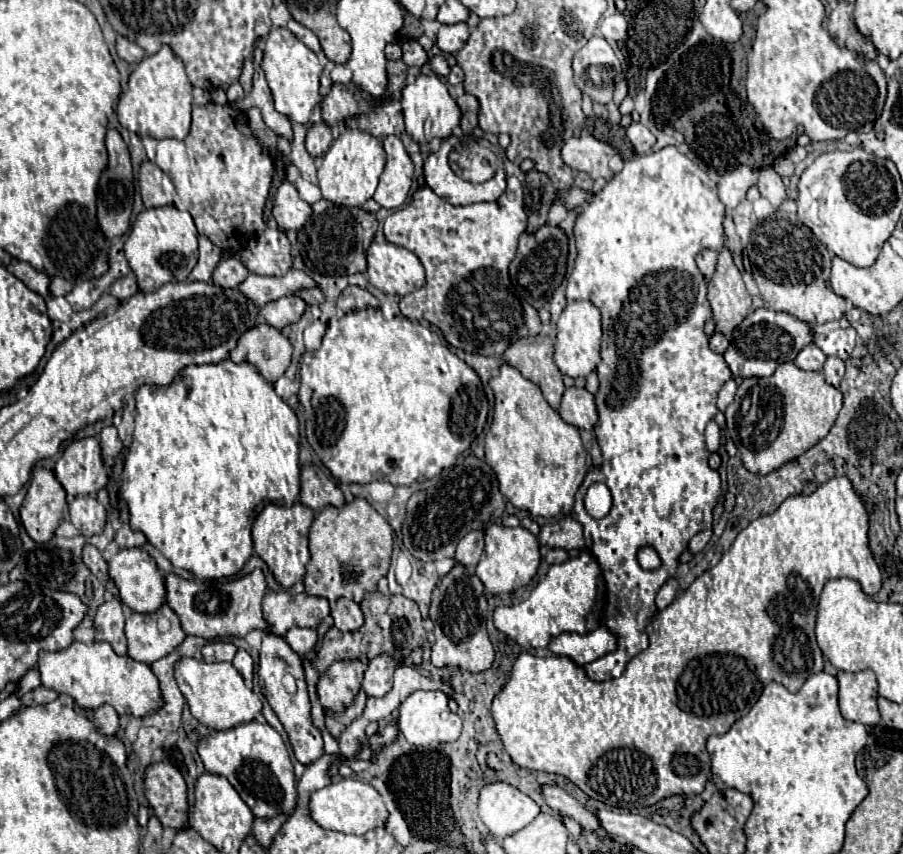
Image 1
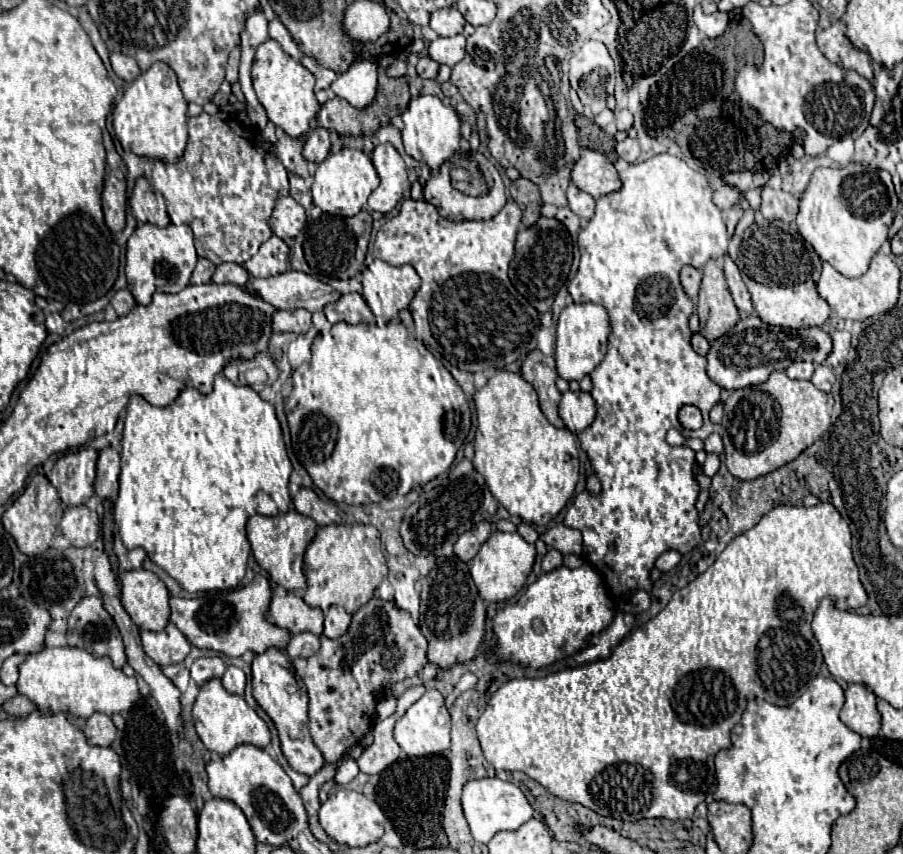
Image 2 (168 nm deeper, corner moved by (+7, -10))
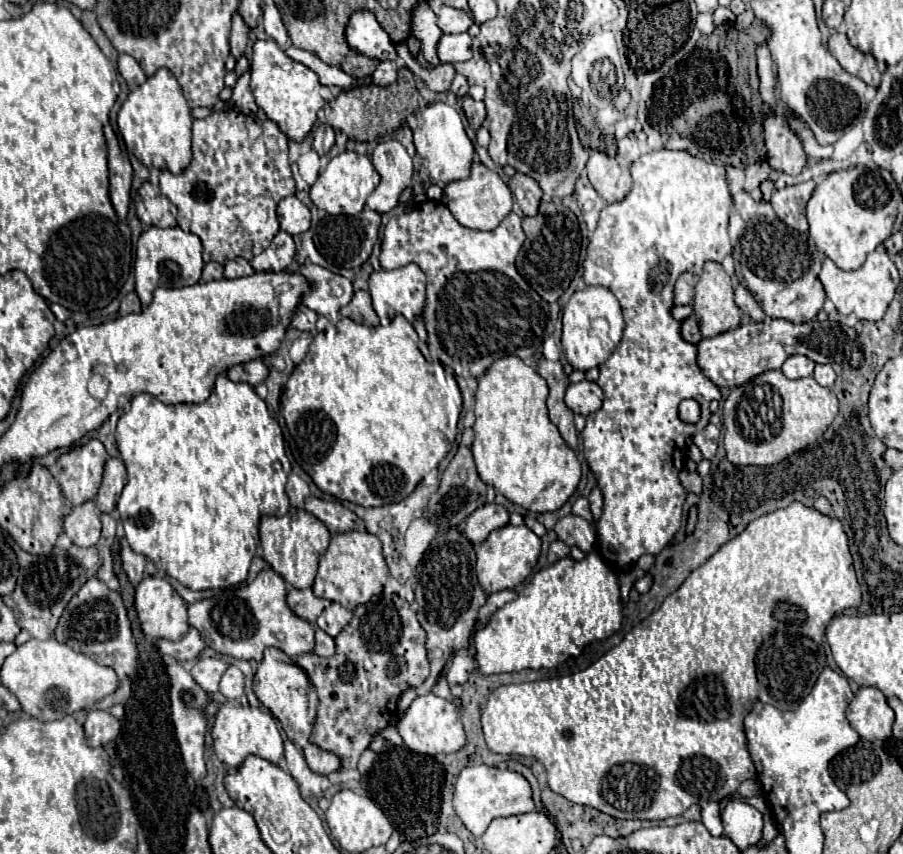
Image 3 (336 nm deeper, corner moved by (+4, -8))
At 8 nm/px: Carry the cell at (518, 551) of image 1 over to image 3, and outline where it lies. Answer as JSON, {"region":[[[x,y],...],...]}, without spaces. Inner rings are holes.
{"region":[[[507,524],[503,528],[493,530],[489,538],[477,546],[475,574],[485,594],[493,594],[505,588],[515,588],[517,584],[521,584],[535,568],[539,552],[541,552],[541,538],[527,526]]]}

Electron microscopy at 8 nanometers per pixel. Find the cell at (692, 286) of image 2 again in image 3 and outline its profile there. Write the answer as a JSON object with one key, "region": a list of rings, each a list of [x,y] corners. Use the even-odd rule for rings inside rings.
{"region":[[[689,272],[681,274],[677,284],[675,284],[675,304],[691,304],[693,302],[693,290],[695,290],[693,274],[689,274]]]}

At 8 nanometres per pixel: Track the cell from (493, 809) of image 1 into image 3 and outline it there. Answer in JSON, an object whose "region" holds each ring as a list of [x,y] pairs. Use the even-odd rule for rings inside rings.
{"region":[[[467,766],[457,776],[453,792],[453,808],[455,814],[461,818],[461,822],[475,836],[481,836],[493,818],[533,812],[535,804],[531,798],[531,786],[523,774],[515,770],[499,770],[495,766]]]}

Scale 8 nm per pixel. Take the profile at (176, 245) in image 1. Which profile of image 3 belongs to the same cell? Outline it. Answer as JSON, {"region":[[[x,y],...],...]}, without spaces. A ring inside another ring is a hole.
{"region":[[[151,226],[139,236],[137,254],[135,254],[135,292],[141,298],[143,308],[151,304],[153,290],[163,288],[183,288],[197,284],[201,280],[203,270],[203,246],[201,240],[191,234],[183,232],[179,226],[175,228],[155,228]]]}

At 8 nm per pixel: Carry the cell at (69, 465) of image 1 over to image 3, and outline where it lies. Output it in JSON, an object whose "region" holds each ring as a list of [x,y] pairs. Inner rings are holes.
{"region":[[[91,438],[83,446],[61,454],[49,471],[59,483],[65,498],[73,506],[79,506],[97,496],[105,460],[105,446],[97,438]]]}

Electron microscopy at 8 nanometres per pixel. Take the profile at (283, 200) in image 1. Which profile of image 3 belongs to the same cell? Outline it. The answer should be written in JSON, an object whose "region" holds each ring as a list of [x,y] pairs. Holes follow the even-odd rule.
{"region":[[[215,110],[207,118],[193,120],[191,166],[179,176],[173,176],[167,170],[163,170],[161,192],[169,198],[171,204],[177,206],[179,228],[185,232],[197,234],[201,238],[205,262],[213,260],[213,262],[225,264],[237,256],[245,260],[253,260],[271,244],[271,240],[279,232],[279,222],[281,222],[281,230],[293,236],[309,230],[311,226],[309,208],[303,202],[299,202],[297,196],[291,196],[295,194],[295,180],[291,176],[291,166],[287,158],[287,140],[289,138],[277,128],[275,122],[261,120],[253,114],[251,116],[239,114],[239,112],[235,114],[235,110]]]}

